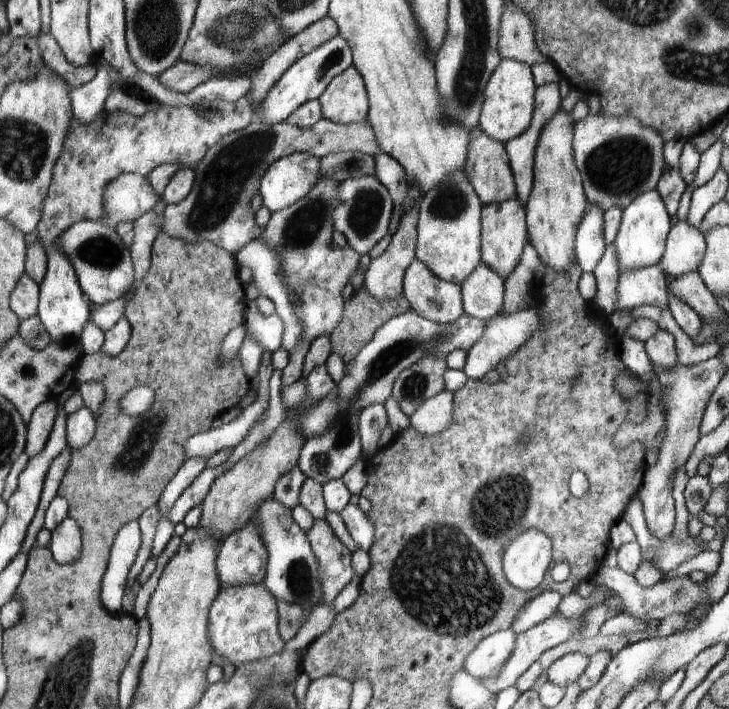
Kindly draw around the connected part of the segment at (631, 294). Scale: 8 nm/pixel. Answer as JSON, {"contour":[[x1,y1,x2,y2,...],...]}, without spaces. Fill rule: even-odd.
{"contour":[[658,265,619,272,615,312,628,312,642,305,669,308,667,282]]}

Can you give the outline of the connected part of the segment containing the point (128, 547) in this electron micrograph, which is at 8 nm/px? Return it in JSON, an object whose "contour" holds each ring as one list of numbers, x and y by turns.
{"contour":[[134,520,118,530,110,549,106,572,100,586,100,602,110,614,124,612,122,600,130,567,141,547,141,528]]}

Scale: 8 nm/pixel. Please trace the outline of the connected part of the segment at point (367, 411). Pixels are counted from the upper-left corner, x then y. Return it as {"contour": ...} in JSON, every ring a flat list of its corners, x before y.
{"contour":[[374,403,366,406,359,416,358,436,360,436,360,446,362,456,367,461,370,456,376,454,378,450,378,440,382,436,382,430,386,428,388,419,385,411,385,403]]}

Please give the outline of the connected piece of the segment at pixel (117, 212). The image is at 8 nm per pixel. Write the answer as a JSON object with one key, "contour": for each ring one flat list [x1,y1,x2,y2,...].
{"contour":[[135,172,112,178,104,188,104,218,102,222,116,229,120,222,134,222,158,204,160,196,152,192,145,175]]}

